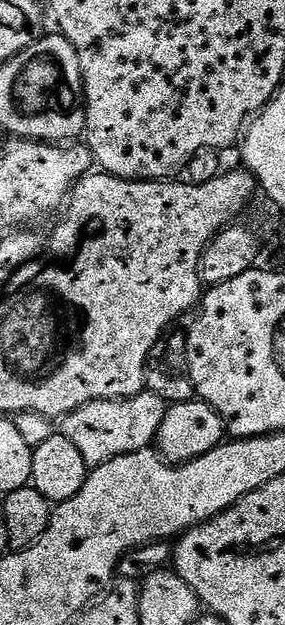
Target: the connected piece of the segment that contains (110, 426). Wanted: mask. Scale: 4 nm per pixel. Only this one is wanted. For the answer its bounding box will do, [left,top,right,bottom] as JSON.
[62,388,169,468]

